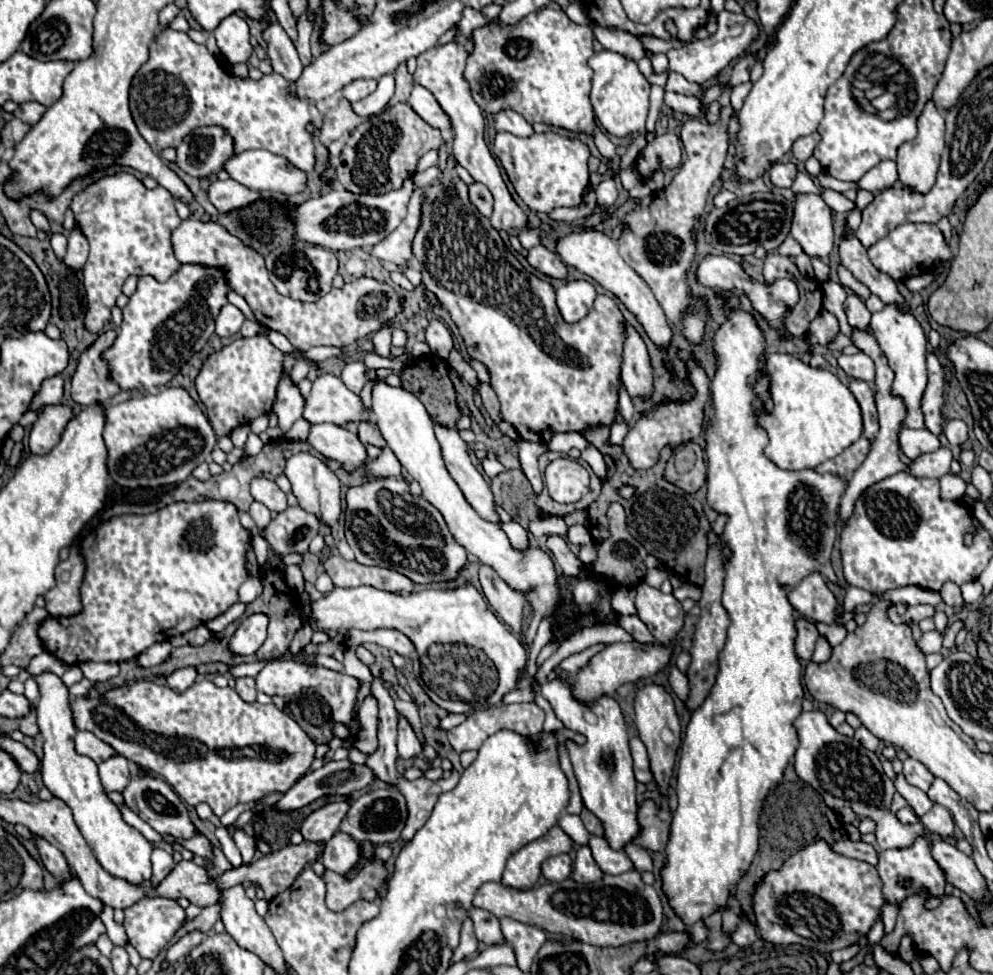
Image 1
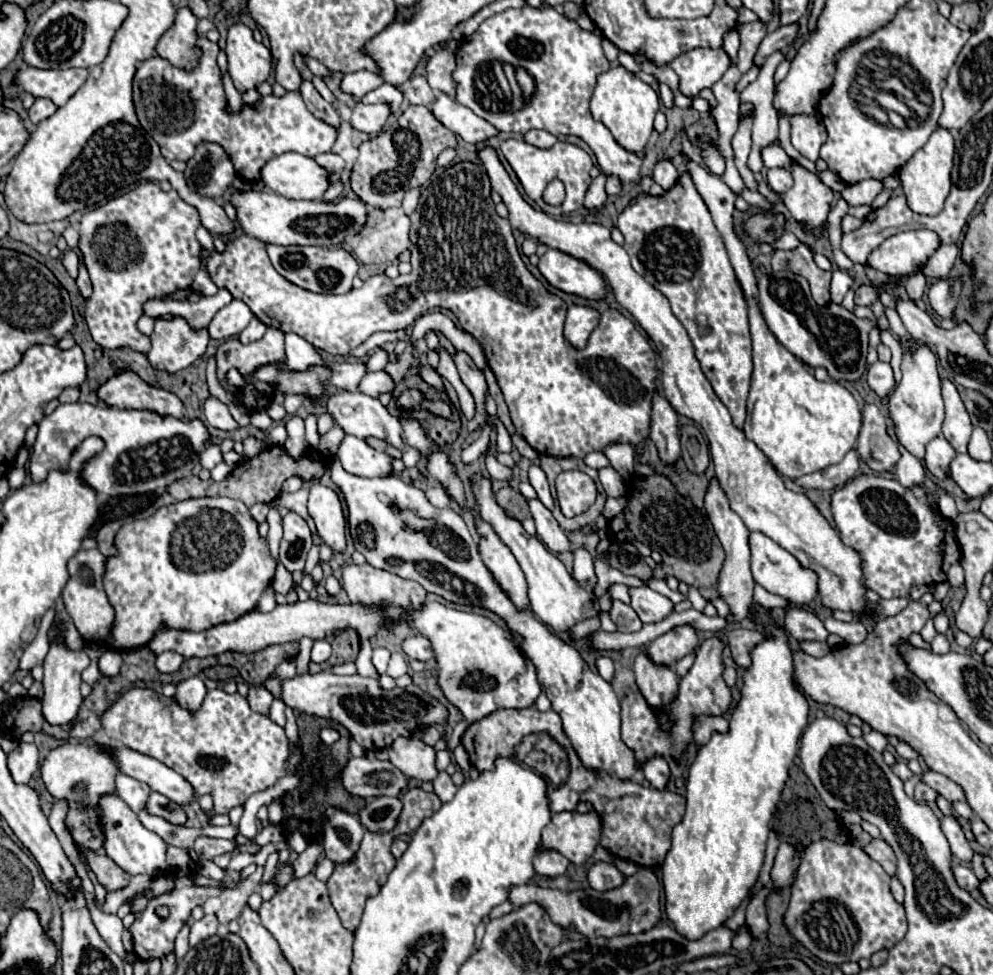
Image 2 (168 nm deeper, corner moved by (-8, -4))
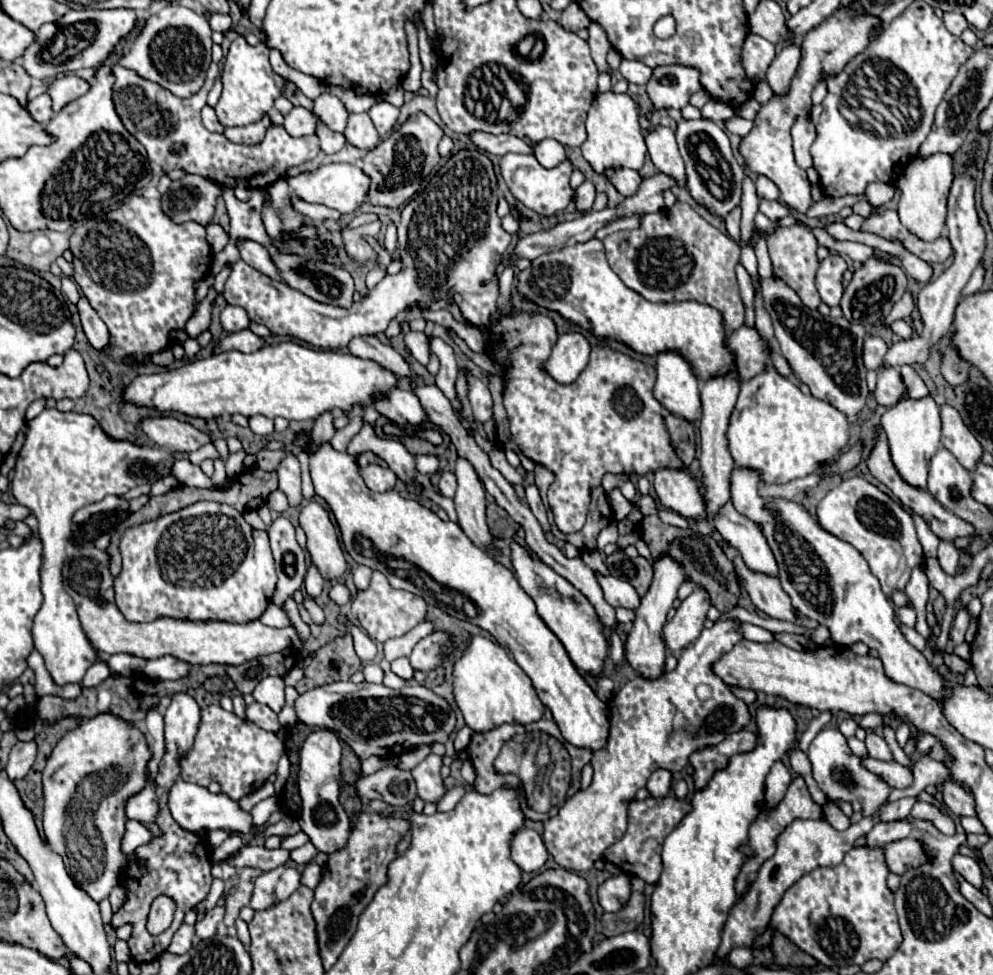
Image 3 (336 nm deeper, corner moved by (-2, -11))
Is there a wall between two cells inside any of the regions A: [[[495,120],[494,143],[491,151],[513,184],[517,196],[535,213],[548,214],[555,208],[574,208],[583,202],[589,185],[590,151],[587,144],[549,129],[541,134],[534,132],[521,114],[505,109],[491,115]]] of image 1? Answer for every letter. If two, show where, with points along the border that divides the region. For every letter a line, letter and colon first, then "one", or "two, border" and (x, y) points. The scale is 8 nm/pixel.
A: two, border (533, 131), (526, 136), (515, 135), (503, 130), (496, 130), (494, 132)

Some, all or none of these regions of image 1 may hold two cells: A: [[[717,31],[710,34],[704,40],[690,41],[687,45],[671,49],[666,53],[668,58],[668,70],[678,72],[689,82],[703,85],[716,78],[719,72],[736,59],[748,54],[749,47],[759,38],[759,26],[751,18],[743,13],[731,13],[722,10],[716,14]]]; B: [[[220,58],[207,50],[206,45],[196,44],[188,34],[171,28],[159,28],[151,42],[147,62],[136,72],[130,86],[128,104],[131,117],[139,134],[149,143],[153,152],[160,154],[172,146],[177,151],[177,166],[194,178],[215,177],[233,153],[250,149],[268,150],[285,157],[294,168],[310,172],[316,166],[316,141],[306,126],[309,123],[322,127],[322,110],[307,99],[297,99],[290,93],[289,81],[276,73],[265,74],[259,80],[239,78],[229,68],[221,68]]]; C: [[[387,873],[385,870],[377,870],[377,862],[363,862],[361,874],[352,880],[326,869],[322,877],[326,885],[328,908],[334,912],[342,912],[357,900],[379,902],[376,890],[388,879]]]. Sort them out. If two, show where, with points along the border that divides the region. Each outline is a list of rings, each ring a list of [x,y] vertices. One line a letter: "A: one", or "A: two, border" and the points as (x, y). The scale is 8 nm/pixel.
A: one
B: two, border (176, 148), (195, 127), (217, 124), (232, 138), (235, 152)
C: one

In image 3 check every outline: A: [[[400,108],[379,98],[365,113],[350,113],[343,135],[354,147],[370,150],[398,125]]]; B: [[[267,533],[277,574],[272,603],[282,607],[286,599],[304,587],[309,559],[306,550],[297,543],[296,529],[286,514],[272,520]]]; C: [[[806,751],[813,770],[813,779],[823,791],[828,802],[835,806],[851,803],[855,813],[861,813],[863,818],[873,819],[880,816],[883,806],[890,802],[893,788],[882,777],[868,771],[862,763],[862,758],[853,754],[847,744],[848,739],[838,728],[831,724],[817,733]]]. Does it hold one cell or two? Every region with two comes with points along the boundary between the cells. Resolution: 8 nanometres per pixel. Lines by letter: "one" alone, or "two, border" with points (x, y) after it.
A: two, border (368, 112), (368, 117), (374, 128), (383, 138)
B: one
C: one

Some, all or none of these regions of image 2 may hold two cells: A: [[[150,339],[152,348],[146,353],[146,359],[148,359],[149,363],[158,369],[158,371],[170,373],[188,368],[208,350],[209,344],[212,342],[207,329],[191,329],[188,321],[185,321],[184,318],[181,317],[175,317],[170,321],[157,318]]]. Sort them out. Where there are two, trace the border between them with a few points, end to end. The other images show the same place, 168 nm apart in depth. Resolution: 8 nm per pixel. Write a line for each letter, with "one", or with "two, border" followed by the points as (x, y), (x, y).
A: one

